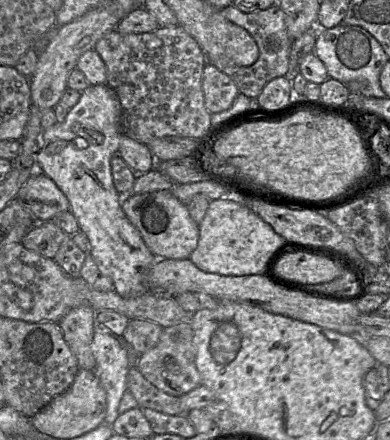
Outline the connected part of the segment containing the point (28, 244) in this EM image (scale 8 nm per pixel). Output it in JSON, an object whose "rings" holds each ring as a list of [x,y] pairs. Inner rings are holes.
{"rings":[[[36,221],[34,227],[22,240],[22,244],[27,250],[54,260],[67,237],[69,236],[52,221]]]}

